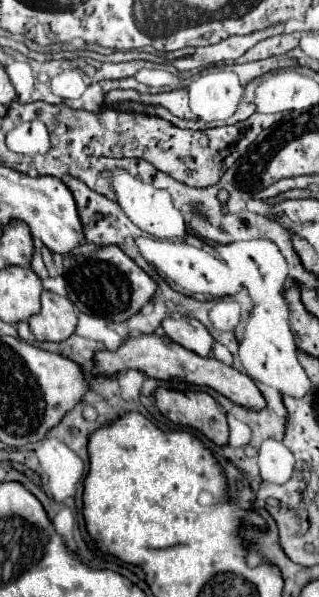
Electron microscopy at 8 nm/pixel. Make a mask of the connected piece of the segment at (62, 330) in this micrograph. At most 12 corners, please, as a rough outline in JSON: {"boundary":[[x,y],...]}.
{"boundary":[[42,292],[28,324],[36,340],[74,334],[76,312],[66,296]]}

